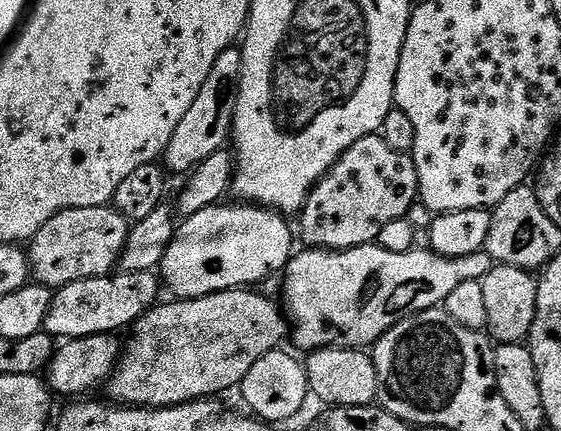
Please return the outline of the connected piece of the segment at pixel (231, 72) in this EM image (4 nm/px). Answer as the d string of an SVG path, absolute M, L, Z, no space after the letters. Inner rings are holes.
M232 47L222 52L210 70L206 83L198 97L184 116L171 136L170 144L162 155L165 167L173 174L191 173L214 154L223 149L231 139L234 112L237 106L237 92L241 80L241 49Z

